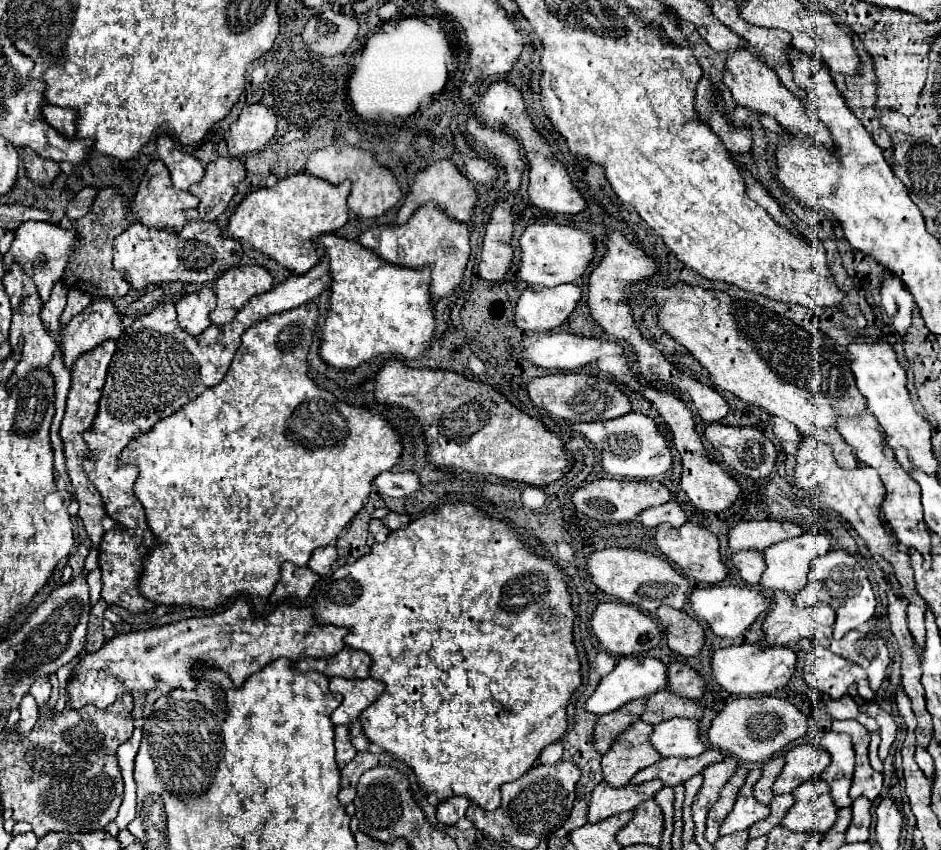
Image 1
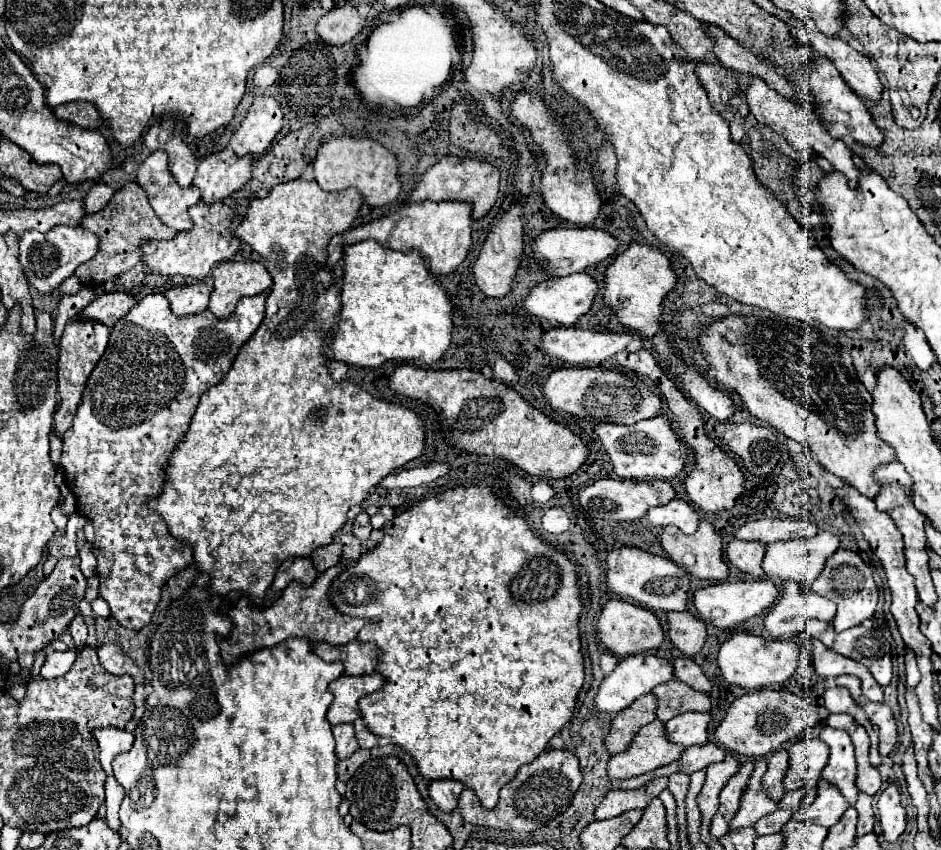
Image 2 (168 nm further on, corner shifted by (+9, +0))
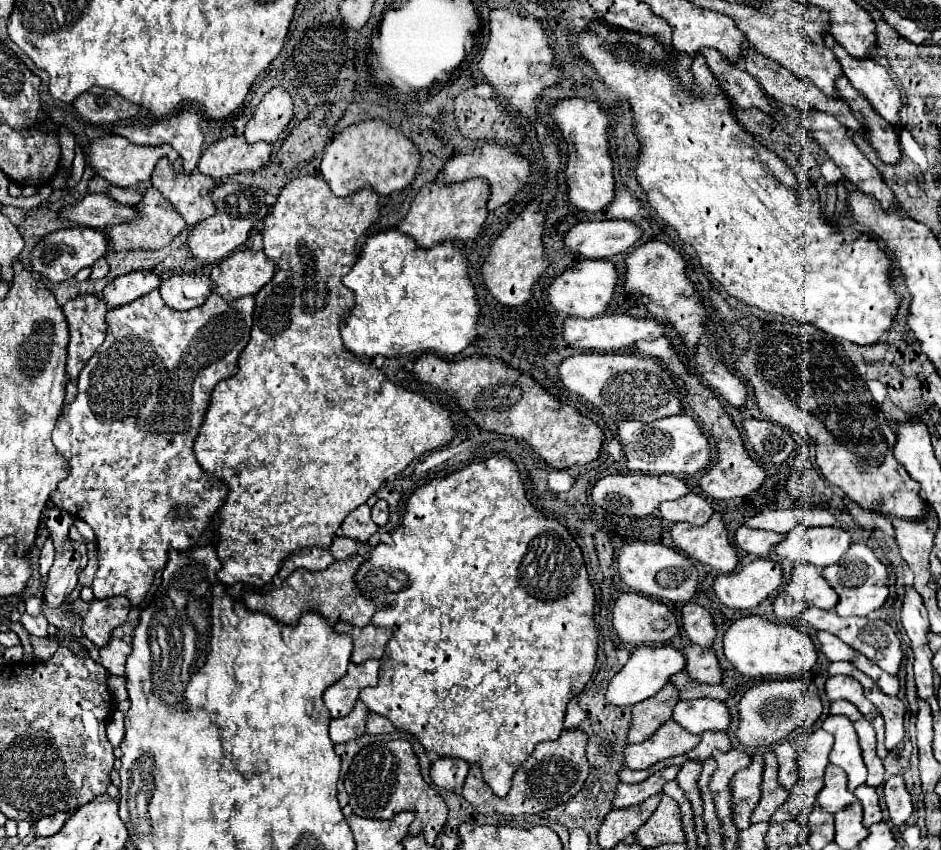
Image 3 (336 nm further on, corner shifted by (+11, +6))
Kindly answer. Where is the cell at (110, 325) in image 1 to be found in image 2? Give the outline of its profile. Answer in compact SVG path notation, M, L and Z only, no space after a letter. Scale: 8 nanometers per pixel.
M115 290L115 292L97 296L79 316L99 320L101 324L113 328L115 322L123 318L131 310L133 304L137 304L135 296L131 296L127 290Z

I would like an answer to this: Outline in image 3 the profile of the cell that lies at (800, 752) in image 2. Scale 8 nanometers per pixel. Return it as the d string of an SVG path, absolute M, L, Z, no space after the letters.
M815 730L809 740L799 748L799 778L823 778L825 766L829 764L827 756L833 748L833 736L825 730Z

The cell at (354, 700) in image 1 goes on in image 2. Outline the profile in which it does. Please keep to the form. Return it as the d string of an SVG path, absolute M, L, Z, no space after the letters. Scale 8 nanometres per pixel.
M371 672L367 676L341 676L329 684L329 690L333 694L333 702L327 710L327 720L335 724L343 722L355 722L361 714L357 708L357 700L379 690L383 686L383 678L379 672Z

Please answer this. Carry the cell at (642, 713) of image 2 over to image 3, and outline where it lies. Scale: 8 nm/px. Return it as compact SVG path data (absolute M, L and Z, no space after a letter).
M667 684L665 688L661 688L661 692L657 692L649 700L635 704L633 706L633 720L627 730L629 744L643 742L645 738L649 738L659 728L659 724L663 724L665 720L671 718L673 706L677 702L679 702L677 688L673 688L673 684Z

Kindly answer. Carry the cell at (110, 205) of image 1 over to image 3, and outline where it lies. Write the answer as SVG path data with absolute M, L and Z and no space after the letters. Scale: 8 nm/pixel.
M147 188L143 192L143 198L135 206L135 210L137 210L137 218L129 220L125 224L107 226L103 230L109 240L107 254L123 252L123 250L159 250L159 248L165 248L167 244L171 244L173 238L185 228L185 220L181 220L181 216L177 216L177 212L173 212L173 206L155 188Z

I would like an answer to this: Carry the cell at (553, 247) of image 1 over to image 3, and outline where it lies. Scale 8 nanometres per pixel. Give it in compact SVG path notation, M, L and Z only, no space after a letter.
M629 220L579 222L563 236L565 252L583 258L611 258L629 250L641 238L641 228Z

